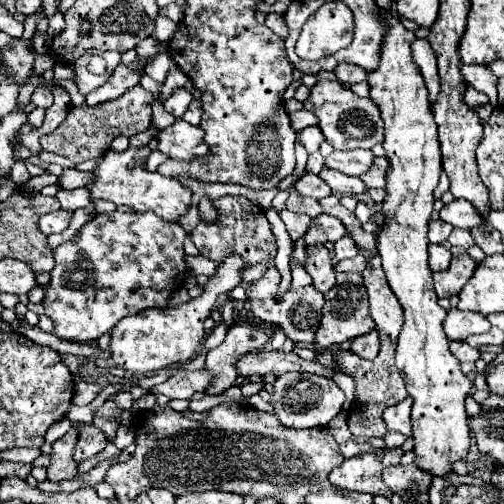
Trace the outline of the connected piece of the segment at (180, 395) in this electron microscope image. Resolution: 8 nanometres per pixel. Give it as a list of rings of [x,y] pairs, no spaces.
[[[207,369],[179,371],[173,377],[169,377],[165,383],[155,385],[151,391],[163,393],[171,399],[191,399],[195,393],[203,393],[211,381],[213,381],[213,375]]]

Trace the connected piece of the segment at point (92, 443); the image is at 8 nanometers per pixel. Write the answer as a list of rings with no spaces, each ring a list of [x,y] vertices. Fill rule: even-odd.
[[[81,423],[81,437],[77,439],[73,459],[75,461],[85,461],[85,459],[97,455],[99,451],[103,451],[107,443],[109,441],[107,441],[107,437],[101,429],[97,429],[93,425],[87,425],[87,423]]]

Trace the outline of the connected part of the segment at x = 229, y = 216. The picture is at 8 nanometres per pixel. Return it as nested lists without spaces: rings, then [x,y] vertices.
[[[221,197],[215,201],[217,209],[219,209],[219,223],[217,225],[209,225],[209,223],[199,223],[193,231],[191,231],[191,239],[195,243],[195,247],[199,249],[199,253],[211,261],[223,261],[229,253],[239,253],[245,257],[247,265],[255,265],[267,257],[273,259],[275,255],[275,235],[271,231],[271,225],[265,217],[265,213],[253,205],[249,199],[245,197]]]

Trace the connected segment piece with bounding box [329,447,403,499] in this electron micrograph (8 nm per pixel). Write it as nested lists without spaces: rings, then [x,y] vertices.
[[[401,447],[397,449],[373,449],[371,453],[363,453],[343,461],[337,469],[329,473],[331,485],[345,489],[345,491],[359,491],[371,495],[385,495],[387,499],[393,497],[391,489],[383,483],[381,473],[389,465],[397,465],[401,461]]]

